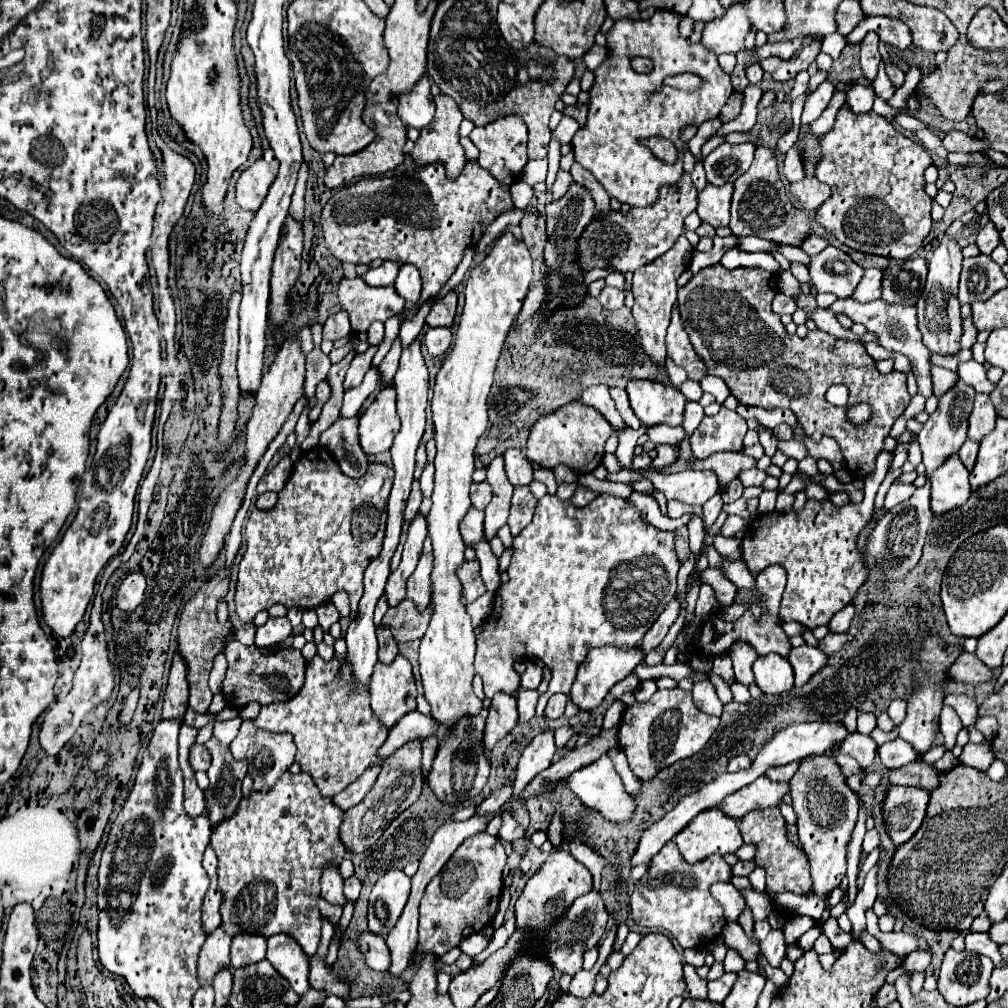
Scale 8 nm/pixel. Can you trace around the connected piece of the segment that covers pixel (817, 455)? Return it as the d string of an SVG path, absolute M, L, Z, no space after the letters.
M803 434L803 442L807 446L807 452L815 458L815 460L821 460L825 458L827 462L831 462L831 466L835 470L841 470L845 466L843 462L843 454L839 450L839 444L835 442L835 438L829 438L829 436L823 436L819 442L813 442L811 436Z

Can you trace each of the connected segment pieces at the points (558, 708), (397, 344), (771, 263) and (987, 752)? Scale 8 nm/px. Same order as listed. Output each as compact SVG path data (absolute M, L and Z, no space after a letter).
M553 694L547 702L547 708L545 708L545 718L559 718L563 716L563 710L565 710L565 704L567 704L567 696L565 694Z
M395 338L393 344L391 344L391 350L387 352L387 356L383 358L383 362L379 364L379 388L385 388L385 386L391 386L393 382L393 376L397 372L397 364L399 364L399 358L401 358L401 340Z
M731 248L723 254L721 258L721 264L725 268L739 268L739 266L761 266L765 270L771 270L771 272L777 272L777 274L783 274L783 270L779 268L779 264L773 260L771 254L767 252L741 252L737 248Z
M981 742L981 744L967 744L963 748L963 754L959 756L959 762L971 768L979 768L979 772L985 772L989 764L995 760L995 752L991 748L991 742Z

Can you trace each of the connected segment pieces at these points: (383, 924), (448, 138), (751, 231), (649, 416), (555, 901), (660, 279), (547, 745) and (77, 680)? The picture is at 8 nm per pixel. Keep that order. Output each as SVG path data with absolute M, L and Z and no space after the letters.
M391 870L377 880L369 896L369 932L385 938L395 928L397 916L401 916L405 902L409 898L409 888L411 888L411 878L401 870Z
M445 94L435 96L435 106L437 106L437 112L435 112L431 124L425 126L419 132L415 148L409 154L411 154L411 158L415 160L415 164L419 168L429 166L433 162L441 162L445 166L445 174L449 176L449 180L455 180L461 174L463 166L465 166L465 152L463 152L463 148L459 144L459 124L461 124L463 118L461 118L461 112L459 112L457 104Z
M757 146L751 168L741 178L735 180L729 228L735 236L757 236L763 240L797 248L811 234L809 216L803 210L793 208L791 196L785 192L783 182L779 182L777 160L769 146Z
M633 380L627 384L627 394L633 412L643 426L651 428L657 424L683 424L687 400L675 386L651 380Z
M551 852L541 868L527 880L517 904L515 904L515 918L517 926L547 926L555 922L571 902L585 894L585 890L593 888L593 880L589 870L579 864L569 852Z
M679 236L673 248L665 252L665 256L659 256L653 260L653 264L645 264L645 268L637 270L633 276L633 296L635 304L631 308L639 336L641 336L641 346L645 354L653 360L653 364L663 366L667 352L665 352L665 332L671 320L671 308L677 302L677 278L689 268L689 260L693 256L693 246L687 242L685 236Z
M541 732L525 746L525 750L521 752L519 766L517 766L513 794L521 792L533 776L537 776L541 770L545 770L553 762L555 750L557 748L555 748L555 740L553 740L553 732Z
M99 594L95 598L95 604L93 604L93 610L91 610L91 624L83 636L83 642L81 642L81 650L83 650L83 658L81 658L81 666L77 668L75 672L75 678L73 678L73 688L71 692L61 700L61 702L53 702L45 712L43 712L43 722L41 722L41 732L39 732L39 744L41 744L41 750L45 754L57 754L65 744L67 740L75 734L75 730L79 728L83 716L97 708L101 702L99 702L99 696L105 696L105 700L109 700L111 692L113 692L113 678L115 678L115 672L113 672L113 664L109 662L109 656L107 656L107 644L105 644L105 634L103 634L103 622L101 622L101 600L99 600Z

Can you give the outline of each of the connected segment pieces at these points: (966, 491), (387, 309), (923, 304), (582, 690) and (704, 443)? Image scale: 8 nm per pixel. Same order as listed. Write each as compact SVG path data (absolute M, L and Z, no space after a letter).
M957 452L949 456L949 460L945 460L945 464L941 464L941 468L937 468L933 476L929 476L929 480L931 480L931 510L935 514L943 514L951 508L965 504L965 500L971 494L969 472L961 464Z
M359 276L355 280L341 280L339 300L351 318L353 332L365 332L375 320L385 322L387 318L399 314L405 306L405 300L395 292L395 288L373 288Z
M943 236L939 242L939 248L935 250L931 262L929 262L929 274L927 274L927 286L921 294L921 300L917 306L919 316L919 330L923 334L923 344L929 348L929 352L939 352L945 356L953 356L961 350L959 338L961 338L961 306L957 300L957 284L961 274L961 248L951 236Z
M605 646L605 648L593 648L589 650L587 658L581 662L581 668L579 668L579 674L573 682L573 688L571 688L571 700L581 708L581 710L593 710L597 708L605 694L619 682L623 680L625 676L629 676L637 664L643 662L643 652L641 648L629 648L629 650L621 650L621 648L613 648L613 646Z
M721 408L717 416L705 416L699 428L691 434L691 450L699 460L709 458L715 452L741 450L743 436L747 434L747 422L735 412Z

